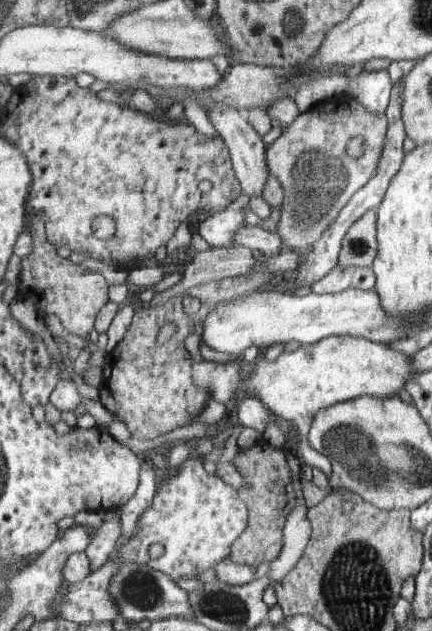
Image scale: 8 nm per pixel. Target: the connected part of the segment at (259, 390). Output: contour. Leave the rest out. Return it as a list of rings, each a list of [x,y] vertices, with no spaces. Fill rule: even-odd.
[[[330,336],[313,345],[300,346],[292,353],[282,352],[273,361],[270,361],[265,354],[262,354],[258,359],[255,358],[254,365],[248,371],[248,379],[244,381],[242,389],[245,397],[254,397],[262,401],[277,419],[283,418],[296,425],[298,438],[296,457],[300,465],[317,467],[329,478],[332,477],[332,460],[325,453],[314,449],[309,439],[312,423],[318,411],[360,396],[379,398],[397,396],[398,389],[406,389],[406,382],[416,376],[416,371],[412,367],[412,356],[414,354],[404,355],[404,353],[392,351],[386,343],[380,344],[364,337]]]

